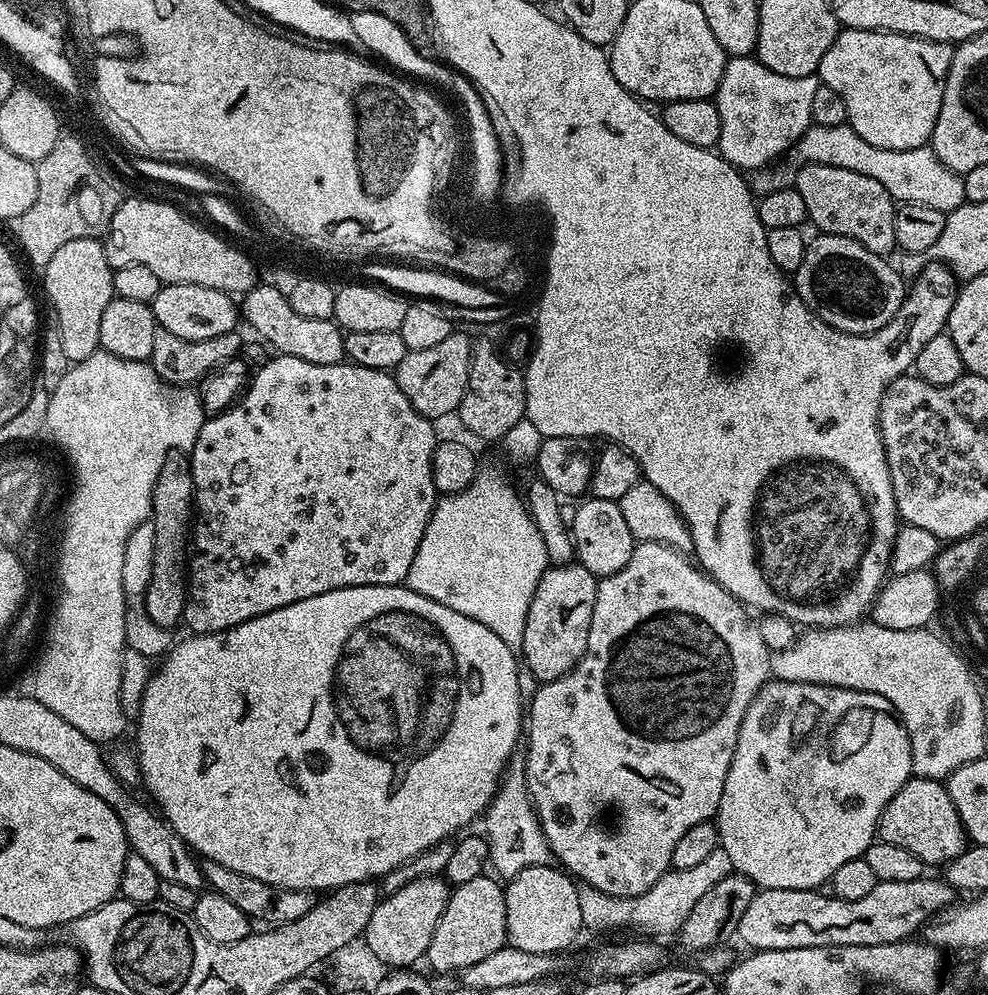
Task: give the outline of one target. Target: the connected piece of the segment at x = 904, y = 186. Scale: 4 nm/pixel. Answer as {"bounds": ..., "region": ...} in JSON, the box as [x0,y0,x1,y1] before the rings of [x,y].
{"bounds":[794,124,965,214],"region":[[[812,124],[795,144],[794,153],[804,164],[838,166],[842,170],[854,170],[854,174],[866,174],[866,178],[874,178],[878,182],[882,182],[882,186],[886,186],[886,190],[892,195],[893,201],[900,204],[930,206],[930,210],[938,210],[947,214],[965,203],[963,179],[957,172],[946,167],[928,146],[914,150],[882,150],[878,146],[870,146],[870,142],[866,142],[866,138],[862,138],[848,124],[839,124],[838,126]]]}

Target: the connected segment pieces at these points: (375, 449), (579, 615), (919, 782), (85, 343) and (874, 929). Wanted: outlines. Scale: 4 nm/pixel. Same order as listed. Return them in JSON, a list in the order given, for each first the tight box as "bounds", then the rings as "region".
[{"bounds":[183,358,438,634],"region":[[[275,358],[268,360],[264,368],[260,368],[251,377],[246,391],[238,400],[223,414],[212,414],[207,417],[206,423],[198,434],[194,446],[190,449],[190,459],[192,462],[192,491],[194,493],[194,531],[190,536],[190,563],[188,566],[188,597],[184,607],[183,627],[188,627],[187,631],[192,634],[202,632],[221,632],[230,630],[234,624],[241,624],[255,616],[270,614],[272,608],[290,606],[296,600],[302,598],[314,598],[314,594],[319,592],[329,592],[339,588],[353,588],[354,586],[386,586],[394,584],[403,585],[408,579],[410,562],[414,562],[414,554],[418,554],[418,542],[422,542],[422,534],[426,534],[426,526],[430,522],[432,512],[436,509],[438,493],[434,486],[434,474],[432,473],[432,455],[438,443],[438,435],[434,429],[433,421],[427,420],[414,406],[410,406],[410,398],[402,394],[398,386],[395,375],[392,372],[382,370],[370,370],[351,362],[341,362],[331,368],[320,368],[318,362],[306,362],[305,360],[293,360],[291,358]]]},{"bounds":[522,562,598,684],"region":[[[578,562],[558,564],[542,574],[526,614],[522,649],[523,663],[537,682],[549,684],[562,678],[584,657],[586,642],[590,638],[597,583],[598,577]]]},{"bounds":[878,778,966,866],"region":[[[919,778],[908,779],[885,806],[878,836],[893,846],[910,850],[910,854],[914,854],[914,858],[918,858],[925,866],[946,866],[952,860],[960,860],[966,845],[964,827],[947,787],[938,780]]]},{"bounds":[43,238,114,364],"region":[[[74,238],[54,253],[48,264],[43,265],[44,292],[50,308],[57,312],[63,353],[72,364],[90,358],[100,348],[102,310],[114,299],[112,273],[106,262],[106,250],[96,238]]]},{"bounds":[736,878,957,952],"region":[[[921,878],[914,882],[877,882],[874,890],[870,890],[866,898],[858,898],[858,902],[839,900],[831,894],[823,896],[824,892],[820,890],[763,889],[757,891],[750,907],[746,909],[746,914],[742,914],[736,936],[742,943],[749,944],[749,949],[762,952],[810,946],[878,946],[906,940],[915,937],[923,929],[929,916],[935,916],[957,899],[957,889],[951,888],[943,879],[928,879]]]}]

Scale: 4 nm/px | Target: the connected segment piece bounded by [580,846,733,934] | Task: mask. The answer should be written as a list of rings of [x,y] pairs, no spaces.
[[[717,846],[714,854],[710,854],[706,858],[706,862],[701,862],[699,866],[693,866],[691,870],[669,870],[662,878],[658,878],[658,882],[654,882],[654,886],[650,886],[650,890],[637,896],[611,896],[605,892],[599,892],[596,888],[581,887],[580,905],[582,906],[584,928],[588,930],[590,928],[641,928],[644,931],[641,933],[644,934],[652,934],[648,932],[679,933],[682,922],[686,922],[686,914],[690,914],[690,910],[694,910],[698,898],[702,898],[702,894],[706,894],[706,890],[710,890],[710,886],[722,882],[722,878],[729,876],[732,871],[726,850]]]

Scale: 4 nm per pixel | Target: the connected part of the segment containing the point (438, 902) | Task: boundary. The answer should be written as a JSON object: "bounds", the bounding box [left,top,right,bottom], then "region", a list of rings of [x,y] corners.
{"bounds":[363,876,450,969],"region":[[[440,876],[418,878],[402,890],[385,895],[379,906],[366,922],[363,938],[371,950],[377,954],[381,962],[389,969],[412,968],[428,955],[430,938],[434,938],[434,930],[438,930],[438,918],[442,918],[442,910],[446,910],[446,902],[450,895],[447,879]]]}

